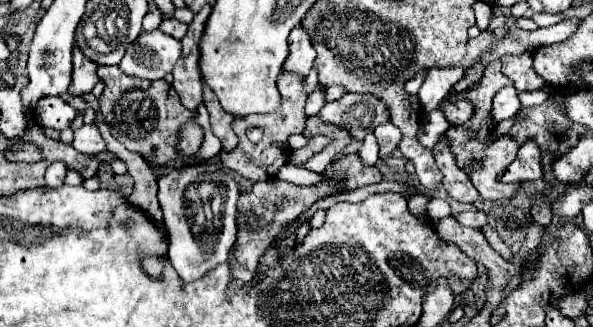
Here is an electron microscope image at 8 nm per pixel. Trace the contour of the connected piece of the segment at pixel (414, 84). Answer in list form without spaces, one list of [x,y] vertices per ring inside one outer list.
[[[423,69],[419,71],[417,74],[414,75],[412,79],[405,83],[405,91],[407,91],[407,93],[409,93],[410,95],[416,95],[418,93],[426,77],[427,70],[428,69]]]

